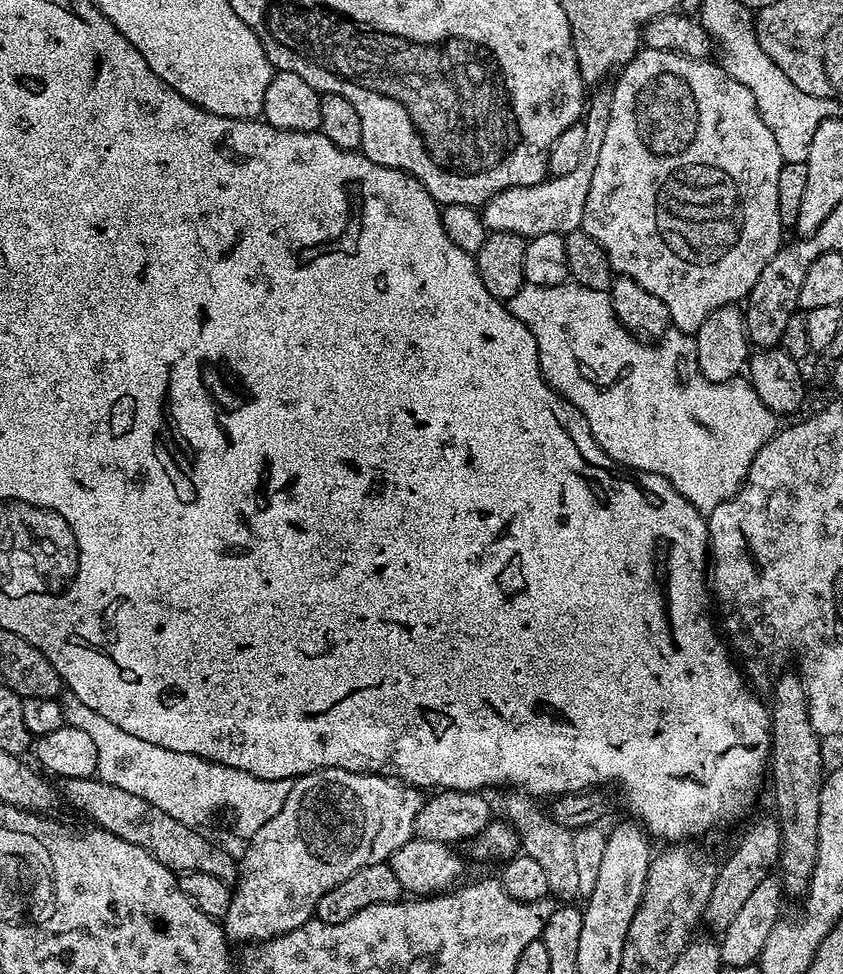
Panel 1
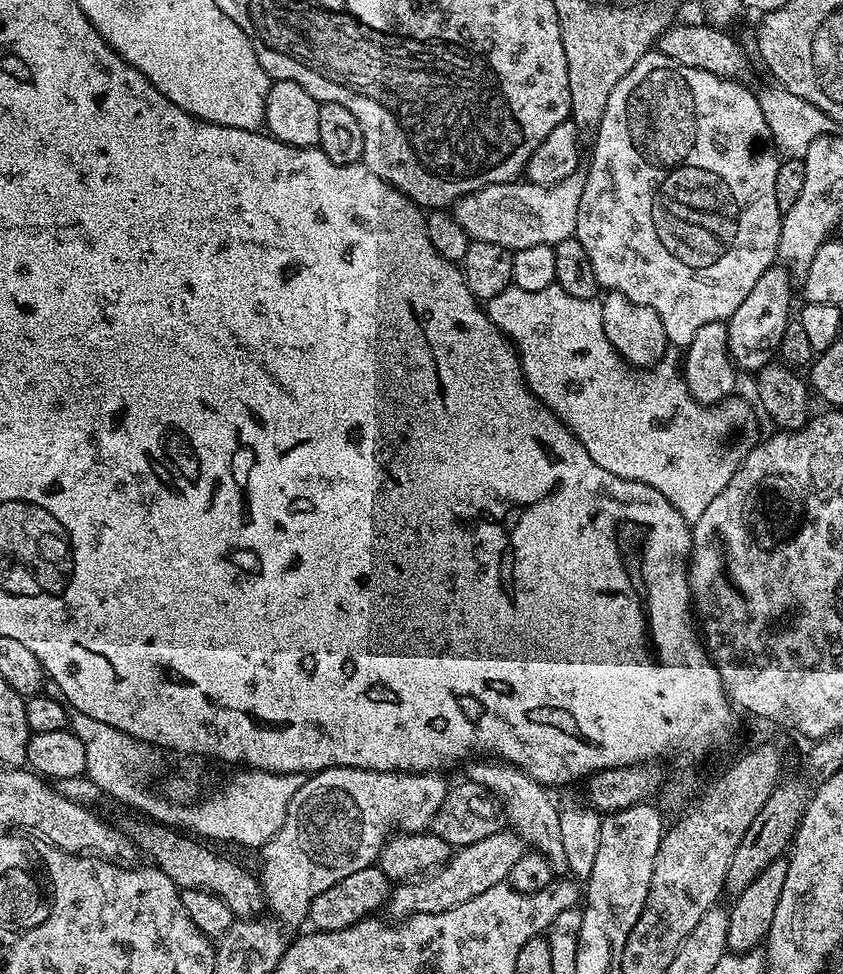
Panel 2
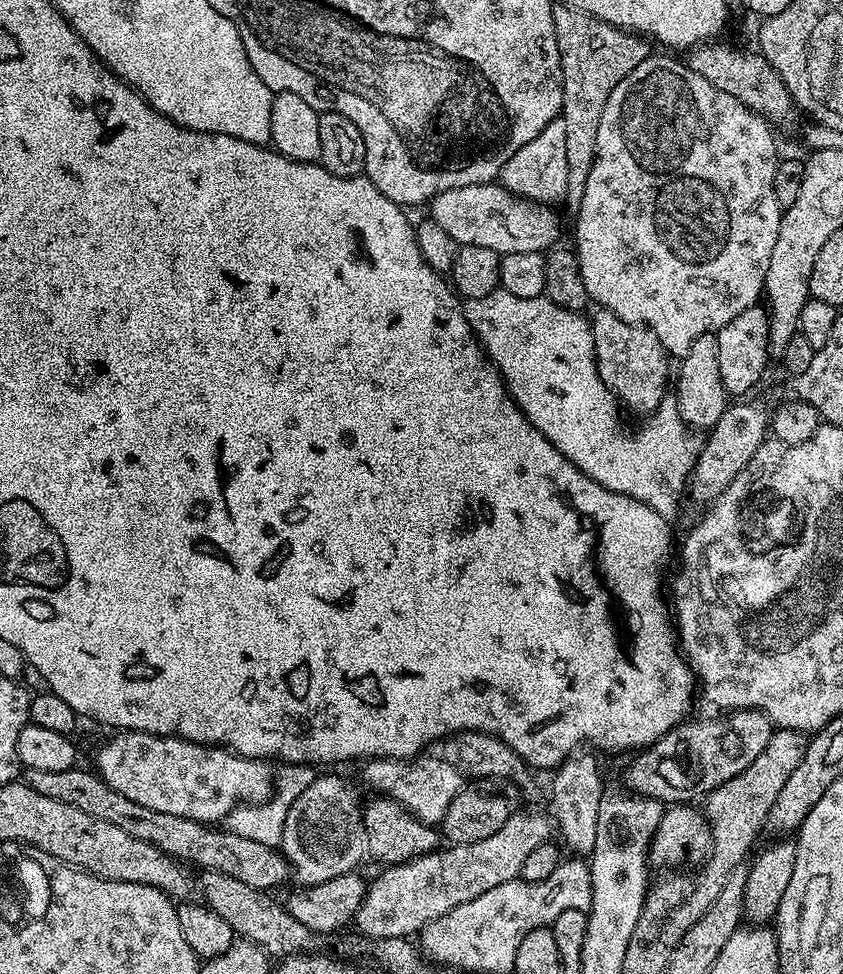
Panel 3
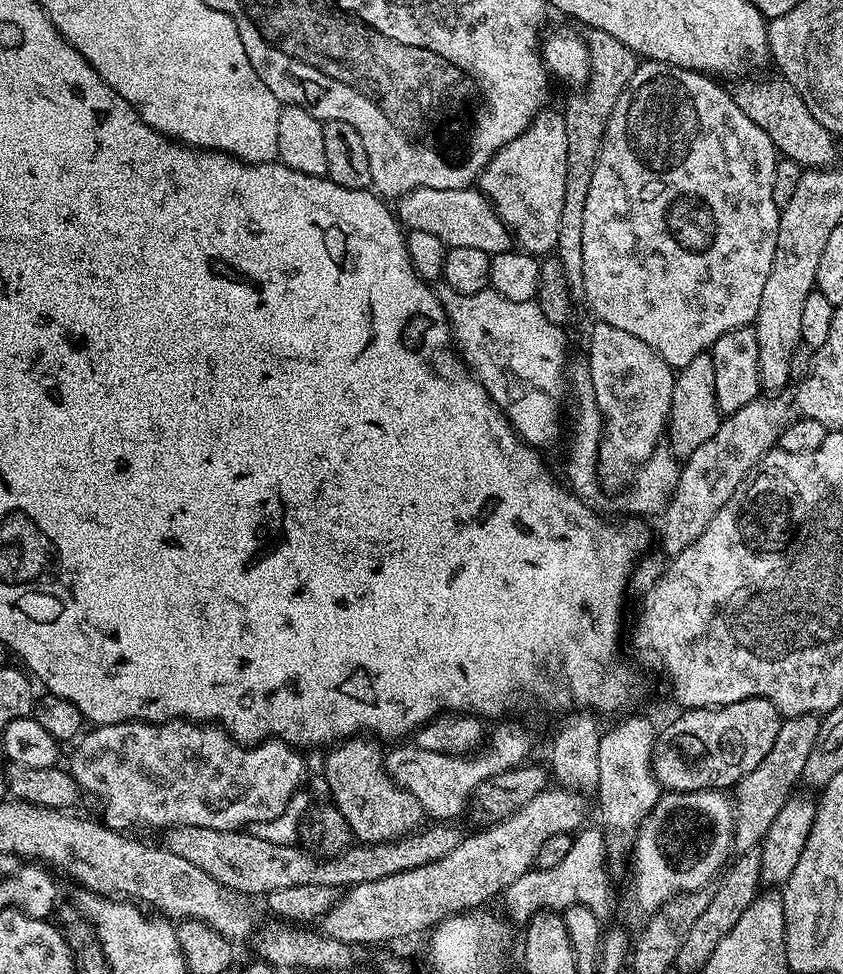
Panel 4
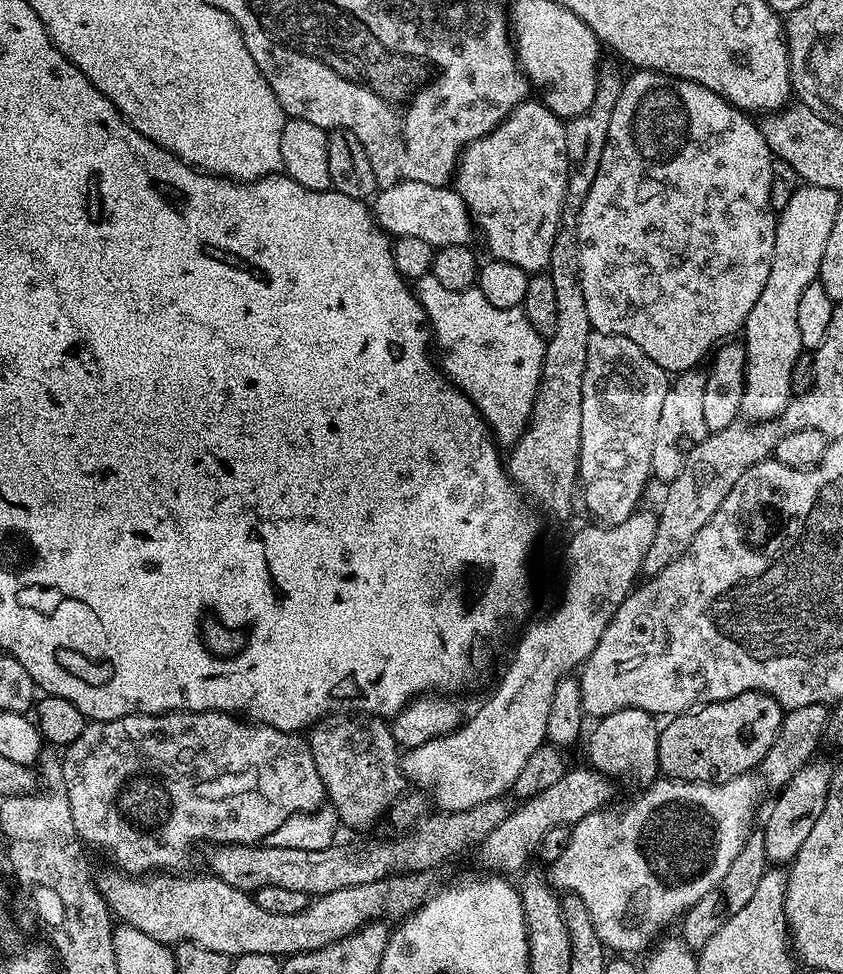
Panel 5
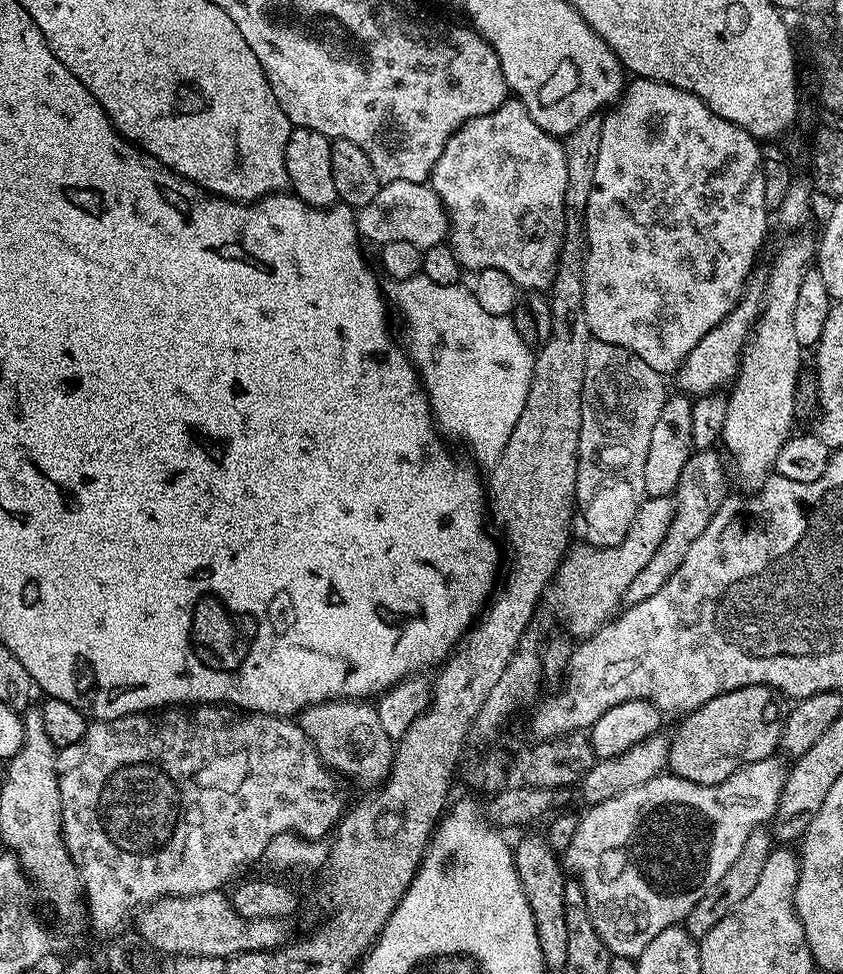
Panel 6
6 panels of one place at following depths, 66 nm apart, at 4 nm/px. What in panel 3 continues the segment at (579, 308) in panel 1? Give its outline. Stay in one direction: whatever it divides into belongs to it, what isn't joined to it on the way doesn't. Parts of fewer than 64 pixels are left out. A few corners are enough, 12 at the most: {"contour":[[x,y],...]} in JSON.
{"contour":[[501,287],[468,325],[528,420],[603,488],[672,518],[701,437],[636,433],[587,315]]}

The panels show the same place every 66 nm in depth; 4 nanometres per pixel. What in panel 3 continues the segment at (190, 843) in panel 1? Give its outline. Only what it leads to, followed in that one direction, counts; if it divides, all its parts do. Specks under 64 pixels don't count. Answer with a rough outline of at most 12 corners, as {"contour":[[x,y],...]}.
{"contour":[[201,871],[203,903],[272,958],[325,951],[267,891]]}

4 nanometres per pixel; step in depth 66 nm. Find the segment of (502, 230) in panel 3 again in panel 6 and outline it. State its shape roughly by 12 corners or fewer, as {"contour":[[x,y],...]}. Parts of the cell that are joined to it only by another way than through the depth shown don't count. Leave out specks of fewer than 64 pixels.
{"contour":[[383,185],[356,212],[365,241],[445,243],[431,186]]}

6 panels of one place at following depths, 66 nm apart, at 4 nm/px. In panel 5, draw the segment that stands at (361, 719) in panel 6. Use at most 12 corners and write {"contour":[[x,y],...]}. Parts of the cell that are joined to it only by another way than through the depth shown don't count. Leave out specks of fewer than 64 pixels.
{"contour":[[336,714],[306,739],[345,829],[405,795],[387,719]]}

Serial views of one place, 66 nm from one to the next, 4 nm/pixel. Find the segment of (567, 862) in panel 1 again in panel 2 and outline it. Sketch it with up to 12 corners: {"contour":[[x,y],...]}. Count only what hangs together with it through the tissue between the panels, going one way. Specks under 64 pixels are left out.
{"contour":[[476,758],[487,788],[525,845],[568,872],[560,808],[549,785],[518,766]]}

